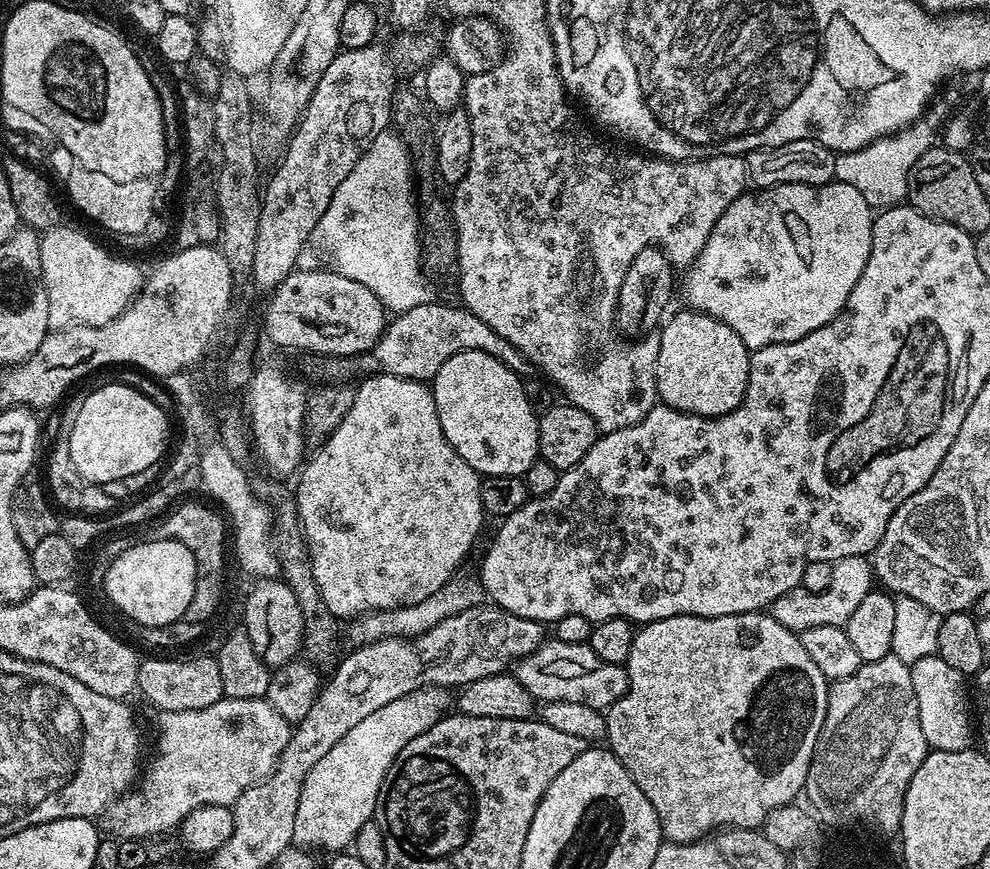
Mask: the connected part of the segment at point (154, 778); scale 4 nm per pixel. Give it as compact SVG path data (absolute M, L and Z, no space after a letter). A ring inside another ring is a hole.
M225 698L214 702L214 706L202 706L202 710L174 710L173 712L160 712L156 728L160 731L160 737L156 740L156 753L152 756L152 761L143 765L142 771L138 776L138 783L131 790L124 793L119 800L115 802L102 813L102 821L109 828L113 837L124 840L144 840L147 836L160 836L163 832L179 829L180 824L186 818L186 814L190 814L190 810L194 810L198 806L222 806L223 804L235 805L236 799L240 797L247 788L253 788L259 780L264 780L270 773L276 769L278 758L282 754L282 750L286 746L286 742L292 737L292 728L286 718L282 718L282 714L278 714L278 710L274 710L274 706L268 704L267 699L251 700L250 698Z

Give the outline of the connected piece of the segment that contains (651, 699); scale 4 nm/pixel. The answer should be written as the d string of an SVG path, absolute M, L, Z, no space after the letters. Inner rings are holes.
M767 611L743 612L729 616L674 615L637 627L626 667L626 694L621 700L614 702L606 712L606 744L622 762L622 766L626 766L638 790L642 790L642 794L650 798L650 806L654 806L658 814L660 831L665 841L674 844L695 844L703 841L707 832L712 834L729 826L759 829L770 813L789 807L795 801L792 799L803 793L814 746L818 742L818 730L822 730L822 722L826 718L829 681L825 680L822 670L818 670L818 666L810 662L810 654L802 650L799 635L786 630L786 626L782 626L782 622L778 622Z

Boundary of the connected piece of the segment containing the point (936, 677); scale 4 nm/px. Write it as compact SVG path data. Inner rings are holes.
M927 656L911 666L911 682L919 702L919 722L929 749L953 752L971 747L974 738L974 720L970 698L966 696L965 677L944 662L940 656Z

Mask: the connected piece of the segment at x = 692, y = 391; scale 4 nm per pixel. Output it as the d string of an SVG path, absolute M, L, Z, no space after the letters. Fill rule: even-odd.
M683 311L677 316L669 315L659 329L661 332L658 332L660 349L656 390L659 399L671 408L689 412L692 416L724 416L727 412L733 412L746 394L750 349L730 326L726 326L726 322L704 312Z

